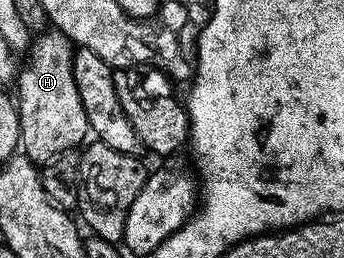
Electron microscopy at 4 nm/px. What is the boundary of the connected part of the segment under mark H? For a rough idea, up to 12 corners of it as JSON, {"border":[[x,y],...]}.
{"border":[[45,30],[19,69],[20,148],[37,166],[89,139],[76,48]]}

